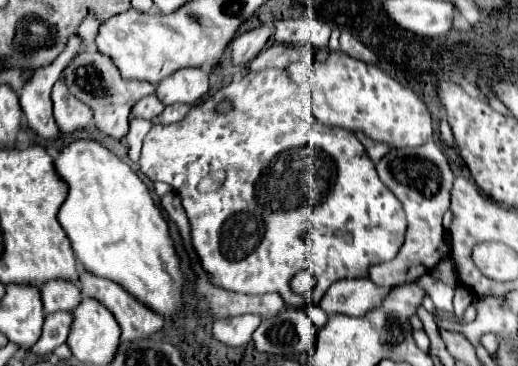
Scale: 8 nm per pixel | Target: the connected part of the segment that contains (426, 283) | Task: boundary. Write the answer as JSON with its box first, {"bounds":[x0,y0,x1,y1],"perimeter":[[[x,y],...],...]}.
{"bounds":[418,274,454,312],"perimeter":[[[425,274],[418,280],[418,284],[426,293],[431,297],[435,308],[445,309],[446,311],[453,312],[453,297],[454,289],[446,284],[435,281],[430,274]]]}

